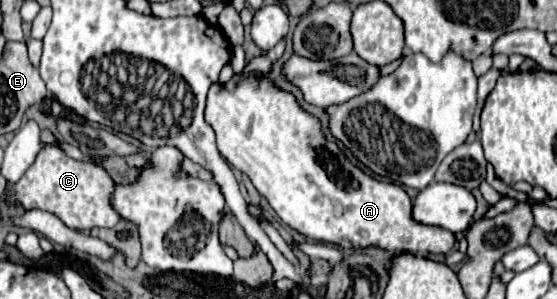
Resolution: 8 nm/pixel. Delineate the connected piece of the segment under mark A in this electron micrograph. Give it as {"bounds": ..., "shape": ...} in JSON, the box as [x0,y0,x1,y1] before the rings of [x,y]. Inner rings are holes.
{"bounds":[205,42,455,256],"shape":[[[279,42],[279,44],[277,44],[275,48],[271,48],[269,52],[261,54],[261,56],[253,56],[253,58],[245,64],[243,72],[231,76],[229,82],[225,82],[225,84],[219,84],[219,82],[211,84],[211,92],[207,94],[205,120],[207,120],[207,124],[209,124],[209,126],[215,130],[215,134],[217,134],[217,148],[219,148],[219,152],[223,154],[223,158],[225,158],[233,168],[237,168],[237,170],[241,170],[243,174],[247,174],[249,180],[253,182],[253,186],[257,188],[257,192],[267,198],[267,202],[269,202],[271,208],[277,212],[277,216],[279,216],[285,224],[289,224],[293,230],[297,230],[299,234],[303,234],[303,236],[309,238],[309,240],[319,240],[319,242],[327,242],[327,244],[337,244],[337,246],[341,246],[341,248],[369,248],[369,246],[375,246],[375,248],[383,248],[383,250],[389,250],[389,252],[411,252],[411,254],[421,254],[421,256],[425,256],[425,254],[447,254],[447,252],[451,252],[453,246],[455,246],[455,236],[453,236],[451,232],[447,232],[445,228],[427,226],[427,224],[415,222],[413,216],[411,216],[411,198],[409,198],[409,194],[403,190],[403,186],[393,184],[393,182],[381,182],[381,180],[377,180],[373,176],[365,174],[365,172],[358,167],[353,166],[350,161],[343,162],[343,160],[339,160],[343,163],[343,168],[337,168],[337,170],[335,170],[335,172],[343,172],[343,178],[341,178],[343,182],[339,182],[337,178],[335,178],[335,180],[329,178],[329,172],[323,168],[323,164],[321,164],[321,160],[319,160],[319,150],[324,148],[324,150],[329,152],[332,156],[335,156],[335,158],[348,159],[338,147],[337,142],[332,141],[330,145],[327,143],[325,132],[323,132],[323,128],[321,128],[321,120],[315,118],[313,114],[305,112],[305,110],[299,106],[297,98],[295,98],[291,92],[285,92],[285,90],[277,88],[277,86],[271,82],[271,78],[269,78],[271,68],[273,68],[273,64],[283,56],[283,50],[285,50],[285,42]]]}

